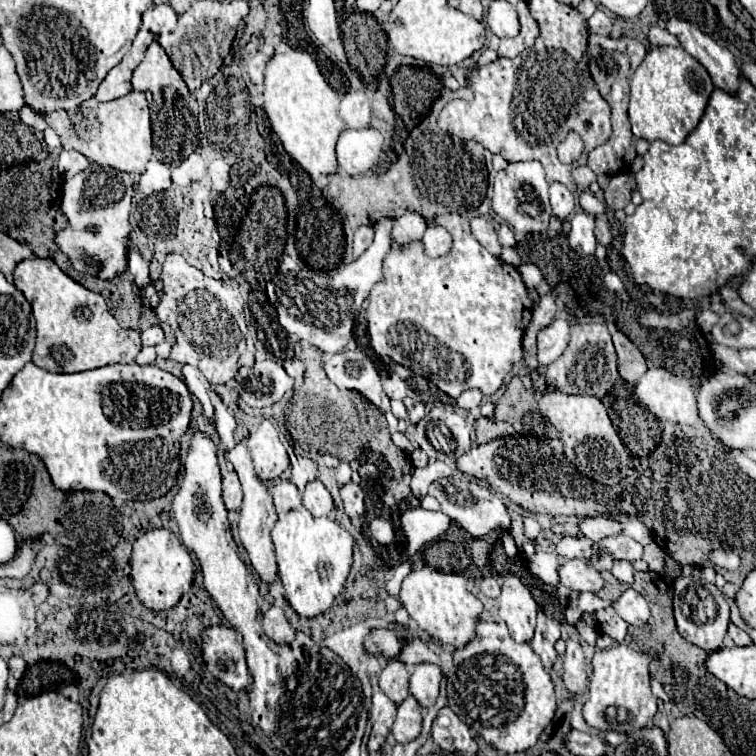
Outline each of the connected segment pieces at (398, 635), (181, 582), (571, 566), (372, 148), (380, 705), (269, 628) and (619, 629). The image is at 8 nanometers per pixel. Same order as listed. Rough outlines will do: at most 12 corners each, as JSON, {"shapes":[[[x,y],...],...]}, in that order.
{"shapes":[[[376,629],[366,639],[370,653],[390,659],[400,653],[404,631]],[[168,529],[132,545],[130,577],[144,607],[172,609],[194,561]],[[588,559],[558,567],[560,585],[574,591],[598,591],[602,575]],[[374,127],[346,129],[336,145],[350,175],[370,171],[384,137]],[[380,689],[372,697],[368,753],[380,751],[396,705]],[[280,607],[264,615],[264,633],[290,644],[296,631]],[[614,609],[596,611],[600,629],[618,643],[628,623]]]}

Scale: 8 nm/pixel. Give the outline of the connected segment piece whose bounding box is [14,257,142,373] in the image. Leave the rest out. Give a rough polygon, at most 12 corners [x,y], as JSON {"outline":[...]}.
{"outline":[[52,259],[16,265],[36,317],[32,361],[52,373],[134,363],[100,293]]}

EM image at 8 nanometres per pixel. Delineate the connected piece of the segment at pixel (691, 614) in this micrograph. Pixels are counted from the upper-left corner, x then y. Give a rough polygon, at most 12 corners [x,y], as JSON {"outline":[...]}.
{"outline":[[674,583],[678,633],[704,651],[722,647],[730,609],[714,583]]}

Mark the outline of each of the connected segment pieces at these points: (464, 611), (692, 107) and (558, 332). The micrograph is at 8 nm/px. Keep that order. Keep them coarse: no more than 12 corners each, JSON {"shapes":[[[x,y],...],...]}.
{"shapes":[[[424,565],[400,601],[446,649],[476,635],[484,611],[466,577]],[[652,47],[630,81],[636,139],[680,145],[704,115],[708,71]],[[555,318],[536,335],[538,363],[550,365],[568,345],[570,323]]]}

